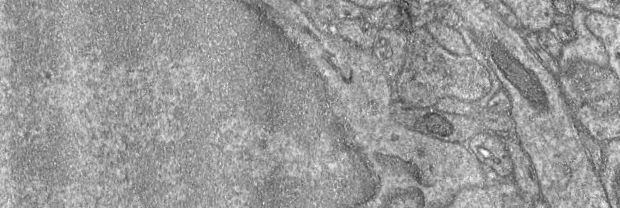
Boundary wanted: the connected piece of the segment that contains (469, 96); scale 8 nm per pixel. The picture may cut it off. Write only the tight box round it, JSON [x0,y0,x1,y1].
[394,27,491,107]

